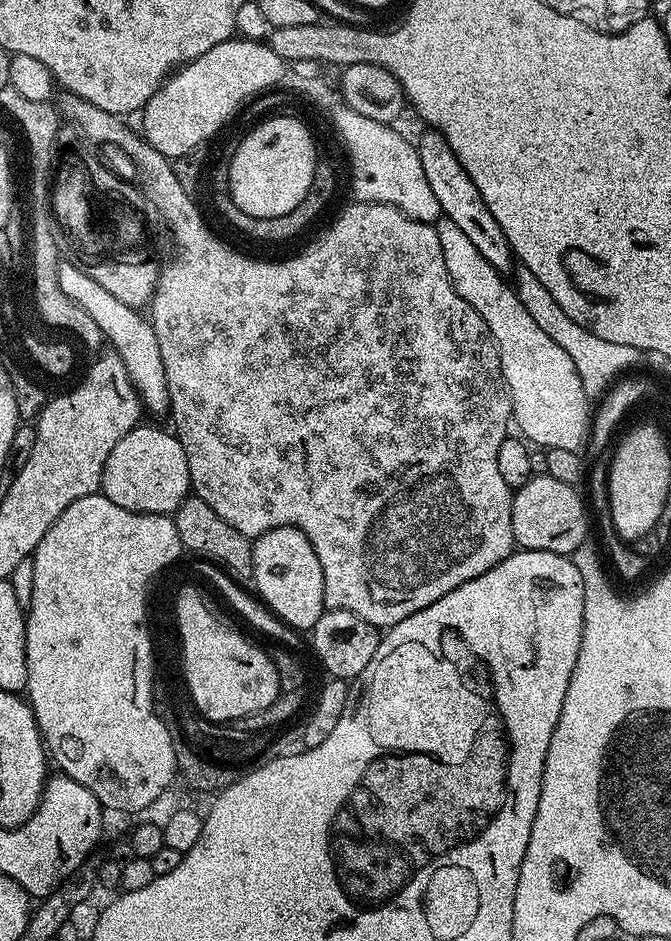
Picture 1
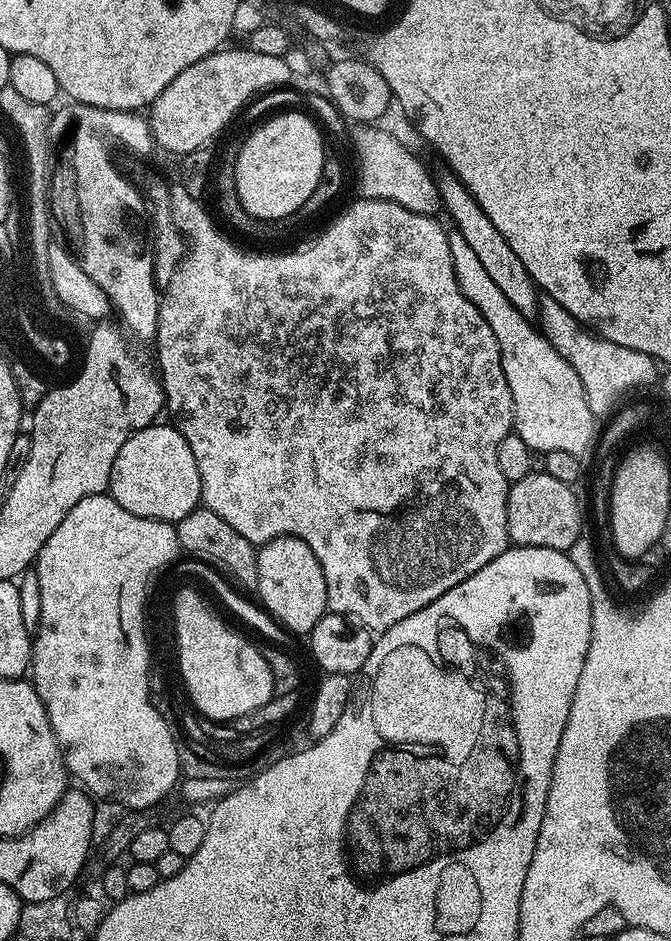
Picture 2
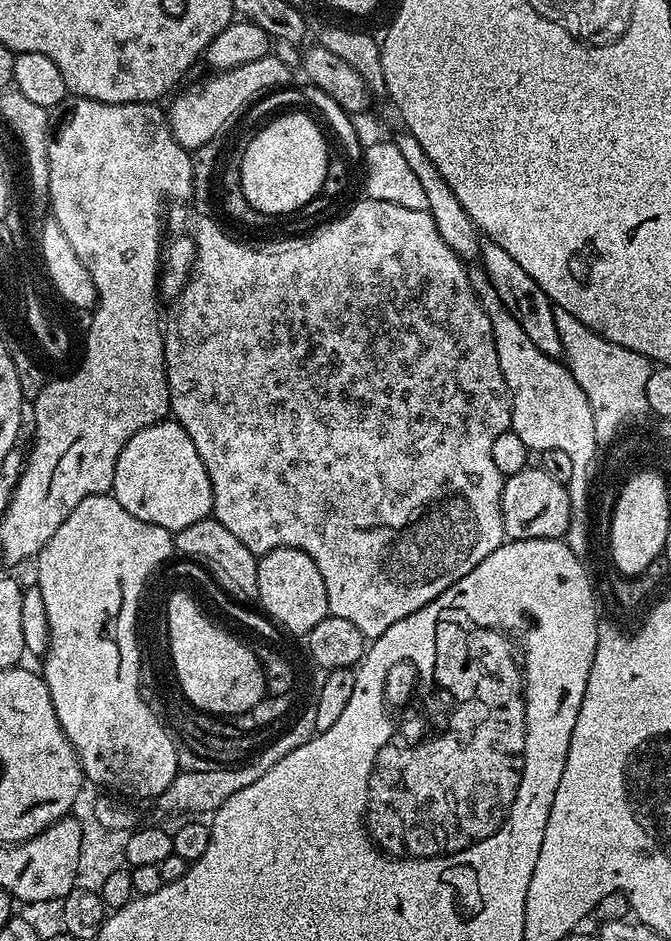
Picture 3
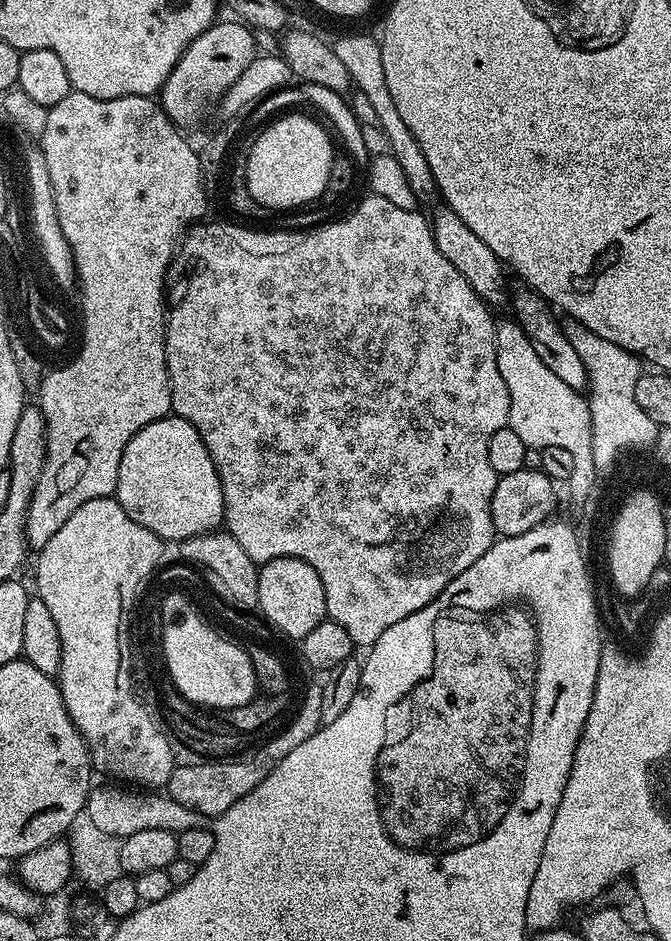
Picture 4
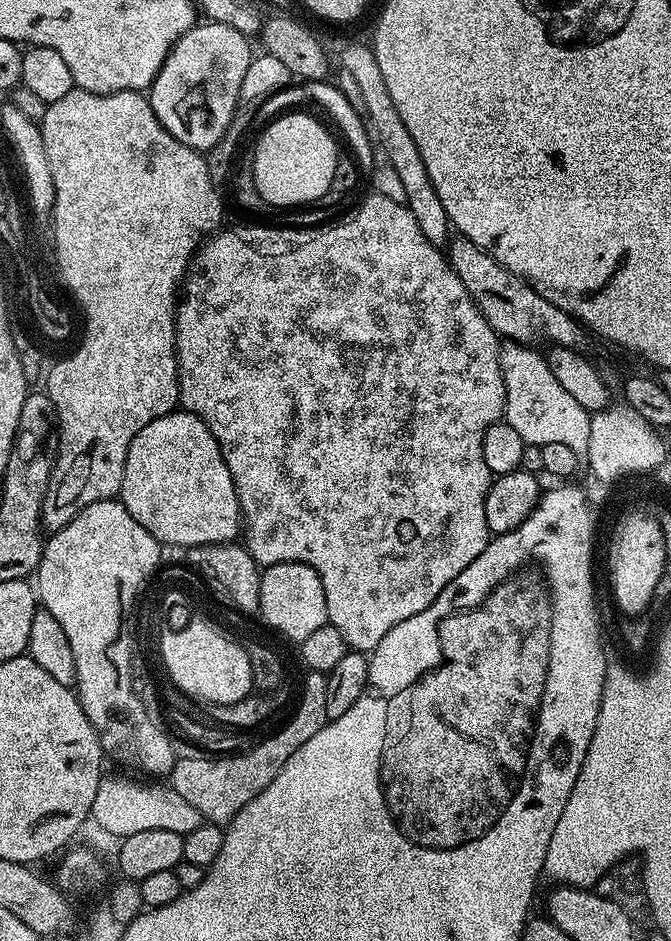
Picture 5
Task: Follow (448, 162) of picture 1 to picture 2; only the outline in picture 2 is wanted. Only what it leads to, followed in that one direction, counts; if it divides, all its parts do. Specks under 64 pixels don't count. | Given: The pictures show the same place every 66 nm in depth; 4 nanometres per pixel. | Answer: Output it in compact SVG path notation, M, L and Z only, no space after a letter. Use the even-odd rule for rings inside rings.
M447 170L441 172L441 176L435 177L435 182L437 190L440 192L443 211L448 211L449 218L456 223L453 224L455 231L460 232L462 238L466 238L470 250L474 250L474 254L482 262L486 274L490 274L491 280L499 286L502 294L506 294L506 298L514 306L514 310L518 310L518 314L522 314L528 320L535 321L539 310L540 296L536 283L530 278L526 266L522 266L522 261L519 260L518 254L514 254L510 242L506 242L506 238L502 238L498 226L494 226L494 222L490 222L490 218L486 218L482 206L478 206L474 194L470 194L467 186L453 172Z

